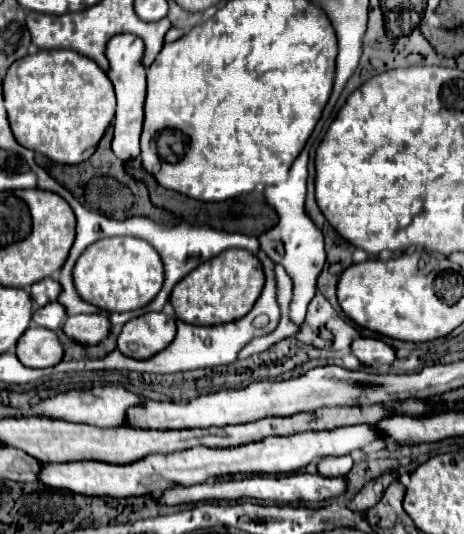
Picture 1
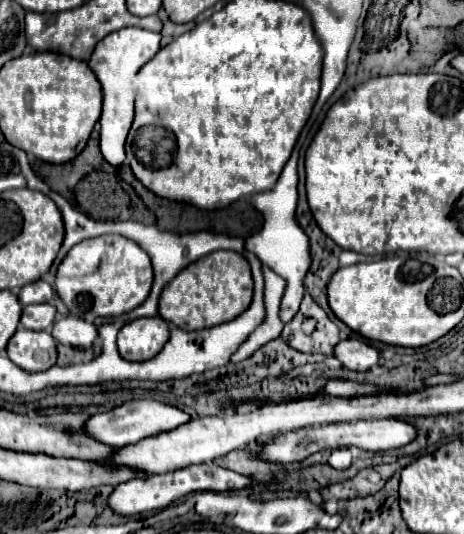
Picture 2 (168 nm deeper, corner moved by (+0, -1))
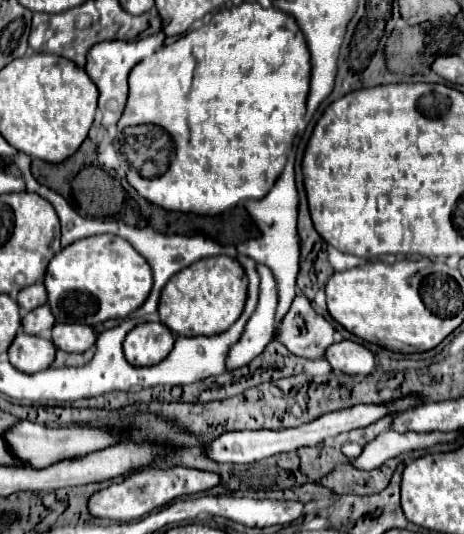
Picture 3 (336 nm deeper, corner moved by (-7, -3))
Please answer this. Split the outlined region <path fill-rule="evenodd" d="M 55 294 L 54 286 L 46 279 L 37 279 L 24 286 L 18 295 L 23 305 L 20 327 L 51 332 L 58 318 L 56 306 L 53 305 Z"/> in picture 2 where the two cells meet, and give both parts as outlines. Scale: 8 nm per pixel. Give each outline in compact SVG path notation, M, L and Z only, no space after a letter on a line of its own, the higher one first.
M37 279L22 288L18 295L23 306L53 302L56 292L46 279Z
M53 302L23 306L20 327L31 331L51 332L57 318L58 312Z

